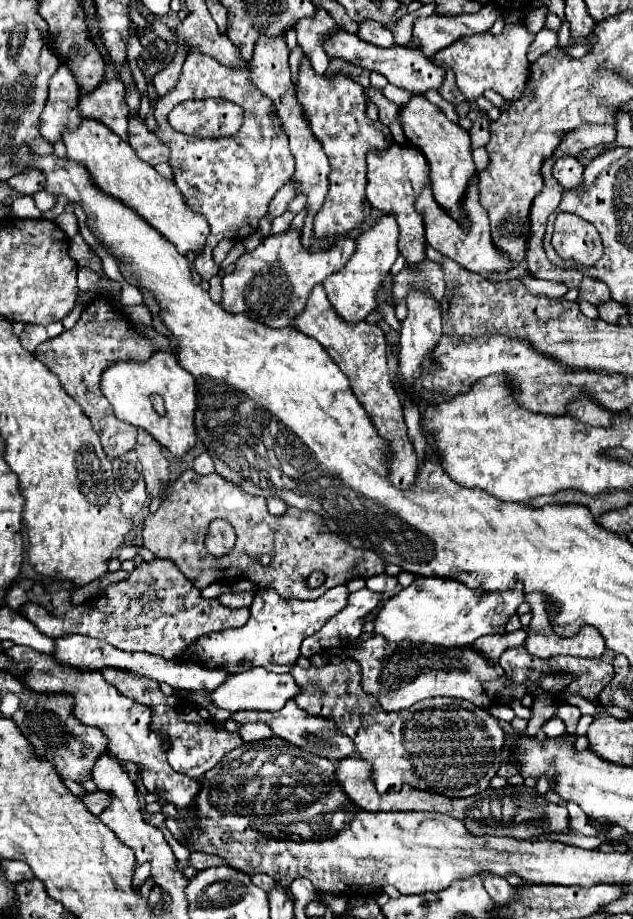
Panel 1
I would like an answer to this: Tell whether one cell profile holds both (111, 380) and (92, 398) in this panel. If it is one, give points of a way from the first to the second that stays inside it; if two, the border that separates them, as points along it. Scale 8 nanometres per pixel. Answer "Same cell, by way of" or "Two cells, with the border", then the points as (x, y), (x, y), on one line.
Two cells, with the border (115, 415), (111, 403), (101, 392), (101, 376), (109, 366), (124, 360), (131, 361)

